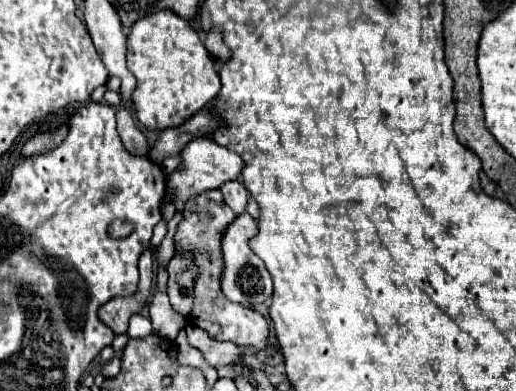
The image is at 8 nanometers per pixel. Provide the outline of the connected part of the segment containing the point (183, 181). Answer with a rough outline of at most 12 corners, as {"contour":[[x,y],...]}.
{"contour":[[197,137],[167,189],[179,211],[189,197],[239,179],[243,159]]}

